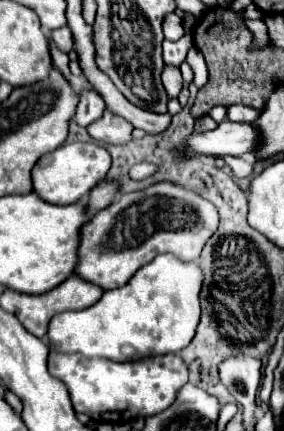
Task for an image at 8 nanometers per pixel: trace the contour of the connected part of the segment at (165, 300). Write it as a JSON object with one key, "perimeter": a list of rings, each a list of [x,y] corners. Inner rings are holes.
{"perimeter":[[[160,254],[152,262],[144,264],[136,270],[136,274],[128,280],[126,286],[108,290],[102,298],[78,312],[56,314],[48,324],[48,348],[54,352],[78,352],[86,358],[106,358],[112,362],[120,362],[120,348],[130,344],[140,352],[140,358],[150,356],[166,356],[176,354],[192,340],[196,332],[196,324],[200,320],[200,268],[196,262],[180,262],[172,254]]]}

